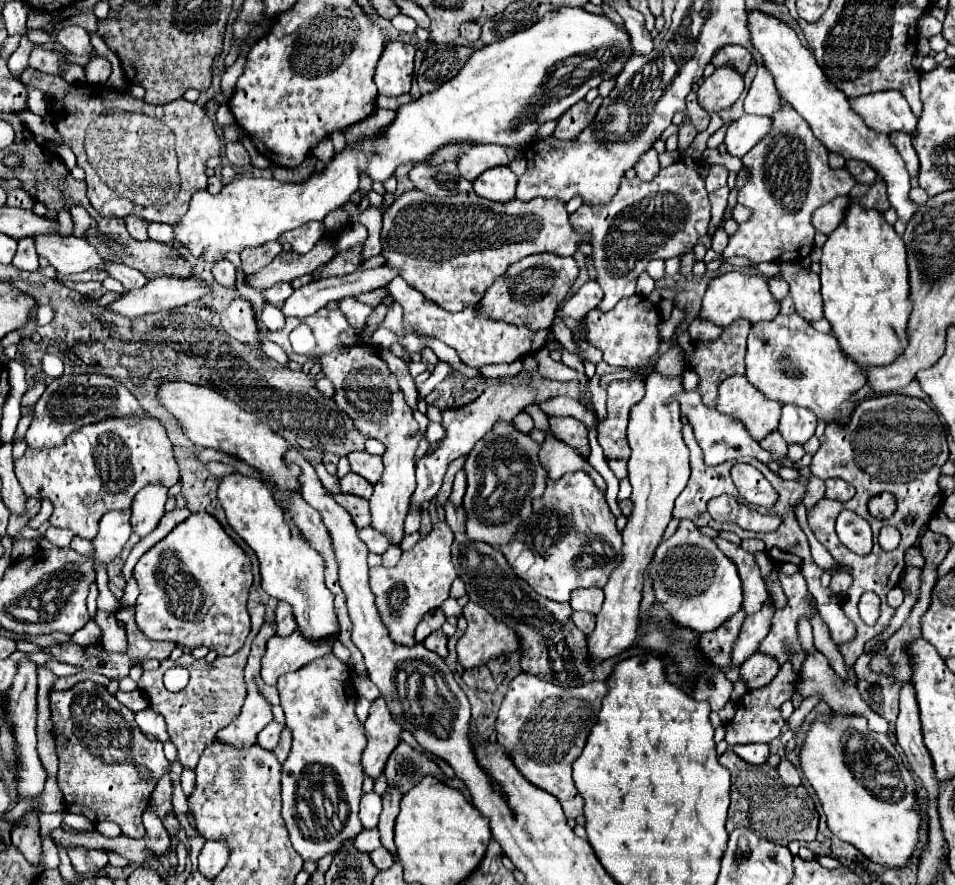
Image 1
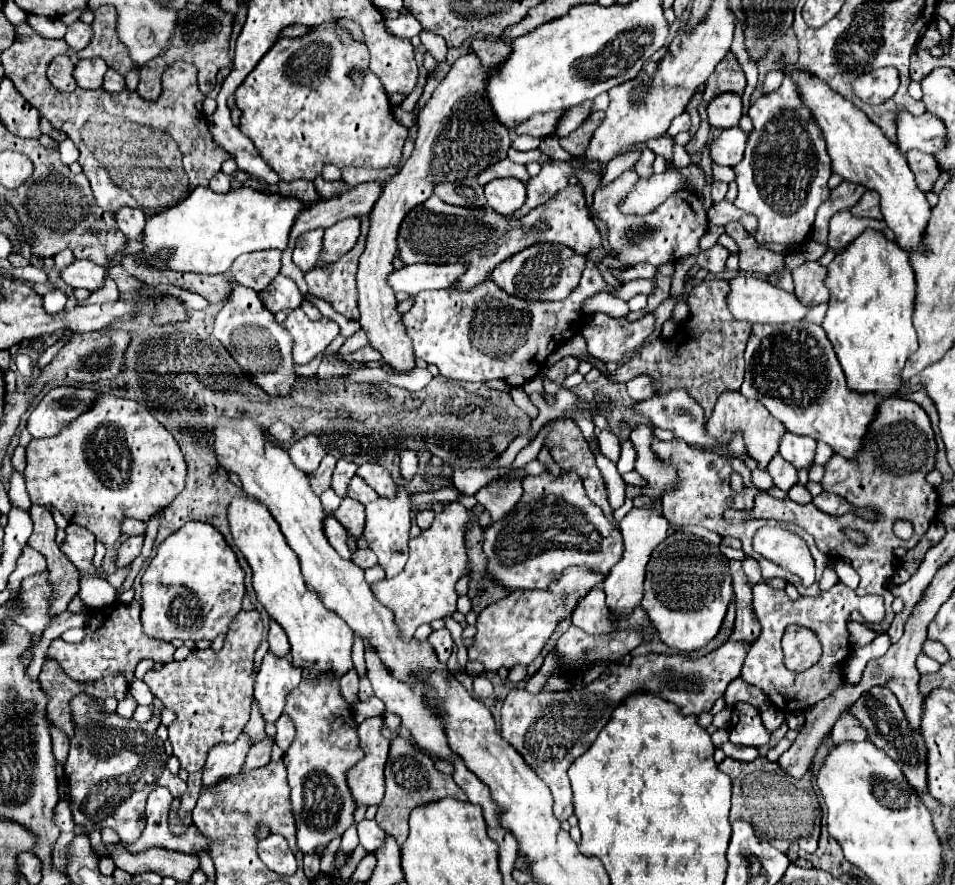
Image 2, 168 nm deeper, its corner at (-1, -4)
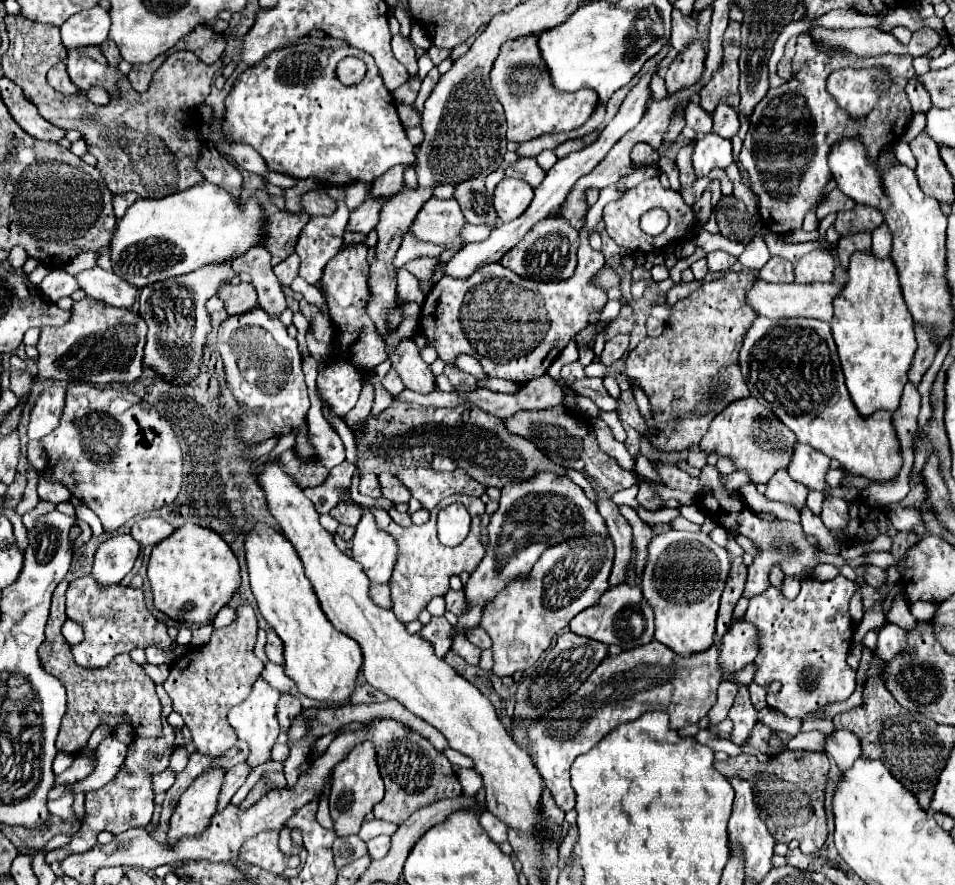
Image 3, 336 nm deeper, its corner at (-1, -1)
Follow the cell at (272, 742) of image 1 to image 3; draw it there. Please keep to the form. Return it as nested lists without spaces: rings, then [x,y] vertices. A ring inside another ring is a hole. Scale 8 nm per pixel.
[[[246,762],[236,764],[234,768],[230,768],[226,772],[226,780],[224,780],[224,786],[222,786],[222,794],[220,794],[220,800],[218,800],[218,810],[222,810],[230,802],[230,798],[236,794],[236,790],[246,782],[248,774],[250,774],[250,768],[246,766]]]

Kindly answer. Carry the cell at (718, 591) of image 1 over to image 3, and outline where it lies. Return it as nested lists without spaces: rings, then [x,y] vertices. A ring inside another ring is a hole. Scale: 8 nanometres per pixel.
[[[706,518],[700,532],[668,530],[652,538],[640,588],[656,616],[654,638],[678,654],[694,654],[712,646],[720,594],[730,574],[730,558],[724,548],[714,544],[708,532],[716,526]]]

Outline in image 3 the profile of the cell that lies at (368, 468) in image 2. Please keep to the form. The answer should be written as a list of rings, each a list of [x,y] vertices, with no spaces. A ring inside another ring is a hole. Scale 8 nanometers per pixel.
[[[382,472],[382,474],[378,474],[378,482],[380,482],[380,488],[382,488],[382,498],[388,498],[394,504],[400,504],[400,502],[408,504],[410,492],[406,490],[406,486],[394,474]]]

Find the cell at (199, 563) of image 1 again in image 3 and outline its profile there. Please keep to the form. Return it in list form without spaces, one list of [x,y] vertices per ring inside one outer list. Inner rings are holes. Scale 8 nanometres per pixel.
[[[184,524],[152,548],[148,580],[156,610],[176,622],[210,624],[238,590],[240,568],[234,552],[214,530],[198,524]]]

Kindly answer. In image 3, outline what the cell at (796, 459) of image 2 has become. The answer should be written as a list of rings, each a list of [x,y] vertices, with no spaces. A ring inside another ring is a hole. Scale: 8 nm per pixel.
[[[796,442],[788,466],[788,474],[796,482],[802,482],[806,488],[824,492],[828,488],[828,484],[824,482],[828,466],[830,466],[830,458],[826,458],[826,454],[818,454],[818,450],[814,450],[812,446]]]

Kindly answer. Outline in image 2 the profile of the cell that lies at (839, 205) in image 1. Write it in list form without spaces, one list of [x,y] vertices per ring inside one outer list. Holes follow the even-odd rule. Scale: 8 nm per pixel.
[[[840,211],[830,219],[830,235],[828,235],[828,245],[836,251],[844,251],[850,241],[854,241],[860,233],[866,229],[882,231],[886,227],[884,221],[870,221],[870,219],[860,219],[854,217],[850,211]]]

